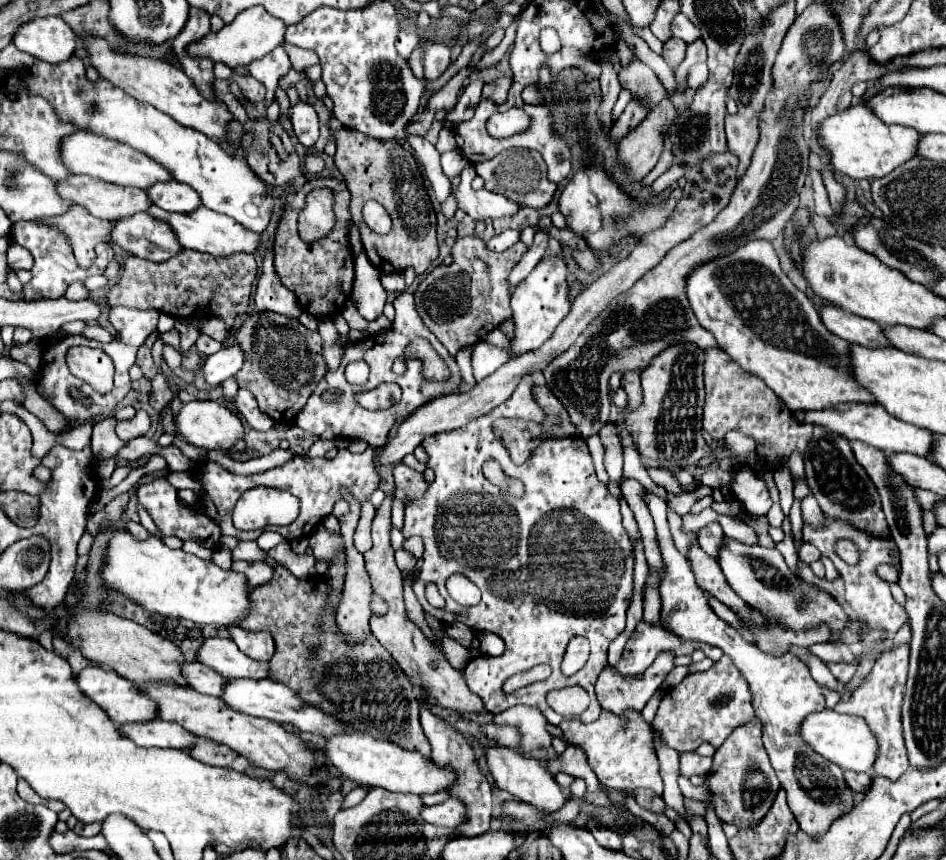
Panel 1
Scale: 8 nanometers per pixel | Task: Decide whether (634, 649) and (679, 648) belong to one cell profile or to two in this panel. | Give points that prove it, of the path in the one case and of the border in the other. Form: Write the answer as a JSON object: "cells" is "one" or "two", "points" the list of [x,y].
{"cells":"one","points":[[643,644]]}

